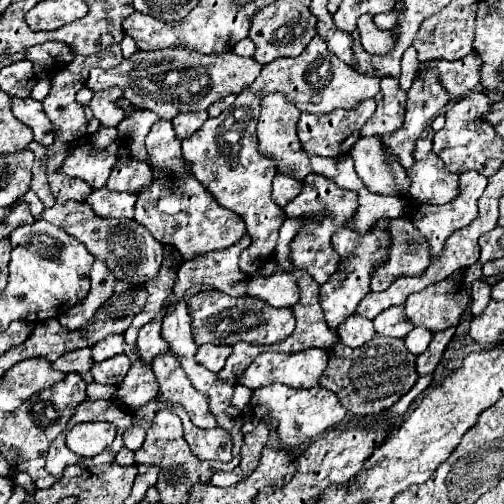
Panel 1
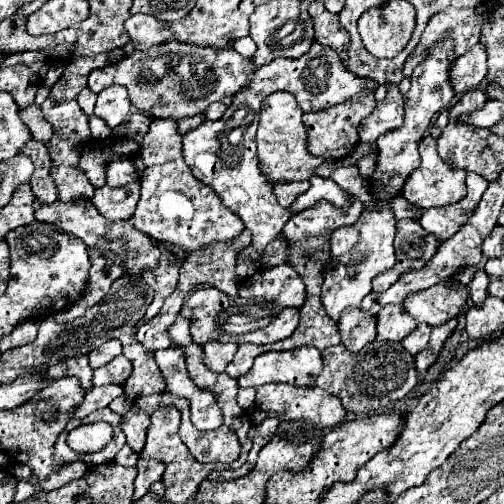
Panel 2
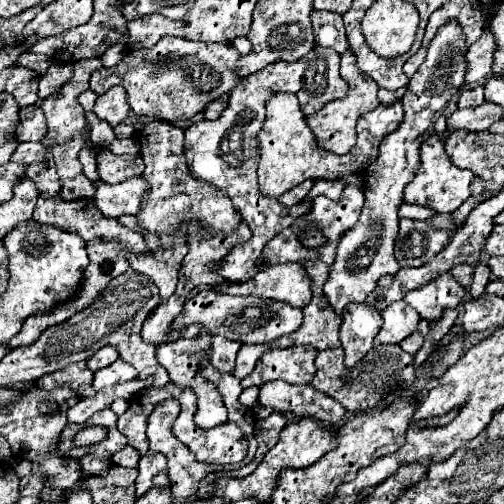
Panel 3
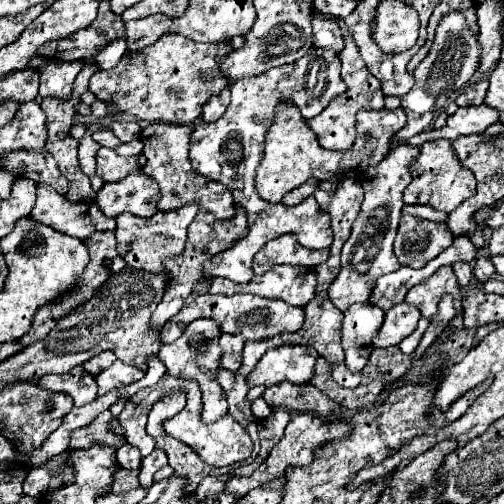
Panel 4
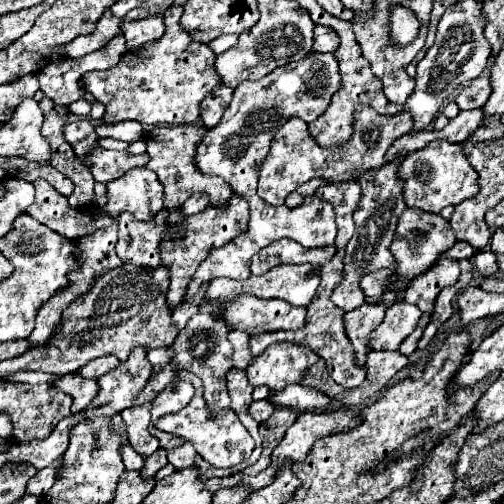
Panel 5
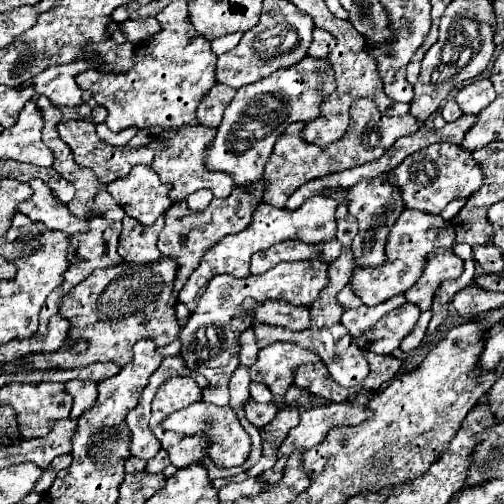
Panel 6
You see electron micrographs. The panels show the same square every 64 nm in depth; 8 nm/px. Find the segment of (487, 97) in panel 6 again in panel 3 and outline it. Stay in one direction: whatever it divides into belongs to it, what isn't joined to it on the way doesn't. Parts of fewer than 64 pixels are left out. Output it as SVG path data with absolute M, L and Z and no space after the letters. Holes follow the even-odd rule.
M484 86L466 88L458 98L458 108L476 107L484 102Z

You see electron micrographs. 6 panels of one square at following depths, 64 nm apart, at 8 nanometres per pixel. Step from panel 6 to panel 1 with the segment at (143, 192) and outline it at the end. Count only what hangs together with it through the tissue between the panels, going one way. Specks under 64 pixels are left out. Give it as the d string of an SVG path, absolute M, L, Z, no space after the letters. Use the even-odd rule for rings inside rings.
M108 188L94 190L88 196L88 204L100 218L134 218L134 204L138 194L110 192Z

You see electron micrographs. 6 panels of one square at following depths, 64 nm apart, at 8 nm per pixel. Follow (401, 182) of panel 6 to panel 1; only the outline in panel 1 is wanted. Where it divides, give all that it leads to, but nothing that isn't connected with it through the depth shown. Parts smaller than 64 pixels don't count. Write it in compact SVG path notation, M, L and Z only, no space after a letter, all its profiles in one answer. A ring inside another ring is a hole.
M420 138L414 150L414 166L408 170L412 200L422 204L446 204L460 194L456 172L448 172L444 162L432 152L432 138Z

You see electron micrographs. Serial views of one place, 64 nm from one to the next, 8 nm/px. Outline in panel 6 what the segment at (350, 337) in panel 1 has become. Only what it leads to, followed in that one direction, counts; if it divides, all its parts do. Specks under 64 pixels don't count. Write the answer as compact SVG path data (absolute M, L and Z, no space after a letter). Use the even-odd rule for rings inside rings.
M400 294L400 296L394 296L394 298L378 304L378 306L358 306L358 308L344 310L342 324L350 330L352 338L356 338L356 336L360 336L360 332L364 332L372 324L376 324L376 320L380 320L380 316L398 308L404 302L406 302L406 298L404 298L404 294Z

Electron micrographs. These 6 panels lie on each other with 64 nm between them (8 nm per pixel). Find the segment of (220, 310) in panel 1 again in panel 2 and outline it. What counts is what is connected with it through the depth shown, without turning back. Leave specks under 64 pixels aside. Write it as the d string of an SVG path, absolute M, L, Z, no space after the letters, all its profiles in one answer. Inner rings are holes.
M200 288L192 292L182 306L182 316L190 320L190 334L196 344L206 344L208 340L236 342L236 344L274 344L292 336L298 328L300 312L298 308L286 308L260 298L240 298L228 296L216 288Z

